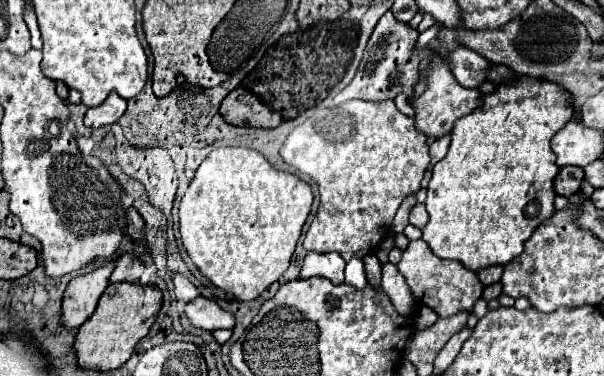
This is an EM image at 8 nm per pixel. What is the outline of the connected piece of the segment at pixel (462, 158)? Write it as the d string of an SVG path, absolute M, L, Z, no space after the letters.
M521 76L521 78L517 78L511 84L501 84L493 94L487 94L481 100L483 100L481 108L473 110L471 114L467 114L465 118L455 122L455 128L451 132L449 152L447 152L447 156L441 162L437 162L433 166L433 176L431 176L431 182L427 186L427 200L425 200L425 206L427 206L427 212L429 212L429 222L427 222L427 226L421 228L421 232L423 232L421 238L429 244L429 248L433 250L435 256L445 258L445 260L457 260L457 262L461 262L471 272L479 272L479 270L489 268L489 266L505 266L505 264L509 264L513 258L517 258L523 252L523 246L529 240L529 236L533 234L533 230L541 222L545 222L547 218L553 216L553 212L555 212L553 200L557 196L555 190L553 190L553 178L559 172L559 166L555 164L555 154L551 152L549 142L555 136L555 132L561 130L571 120L571 116L573 116L571 94L569 92L563 92L553 82L537 80L537 78L529 78L529 76Z

